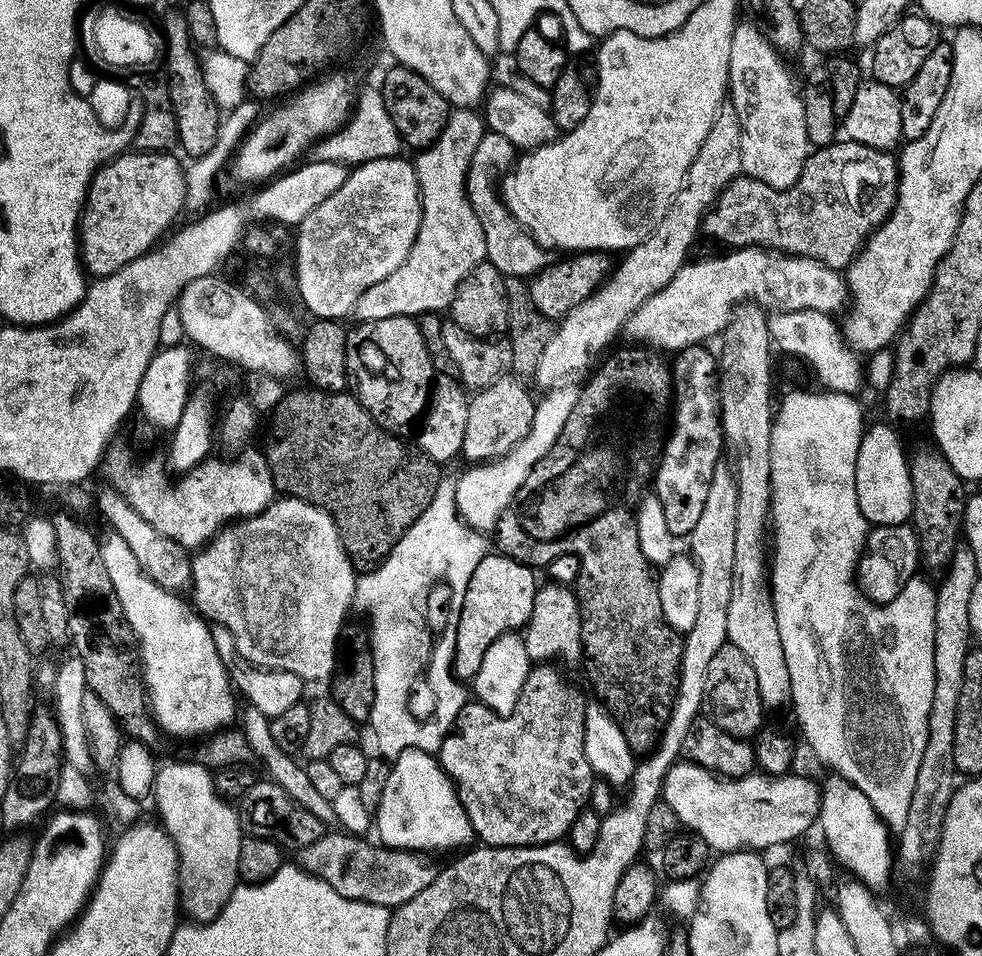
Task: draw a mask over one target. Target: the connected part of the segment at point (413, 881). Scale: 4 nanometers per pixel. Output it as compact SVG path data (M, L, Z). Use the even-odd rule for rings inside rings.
M345 830L325 831L318 842L299 849L298 856L299 867L326 882L326 886L342 894L342 898L389 910L398 909L410 902L410 898L422 894L422 890L434 882L438 871L437 865L432 865L425 853L381 846L376 842L371 844L363 835L352 835Z

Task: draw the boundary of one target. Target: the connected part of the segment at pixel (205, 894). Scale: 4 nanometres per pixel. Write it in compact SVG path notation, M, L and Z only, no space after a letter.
M187 763L188 764L168 764L165 768L164 765L157 767L154 799L156 798L156 812L160 815L160 817L158 817L159 823L174 842L176 853L178 854L178 862L180 863L180 907L183 915L188 915L190 918L189 921L203 922L212 920L216 917L216 915L224 909L226 902L230 902L234 890L238 887L238 881L240 880L240 875L238 874L238 850L240 849L240 842L242 839L242 829L237 809L233 807L229 801L224 800L218 793L216 793L216 787L212 781L213 773L209 771L209 769L203 768L203 766L198 763Z

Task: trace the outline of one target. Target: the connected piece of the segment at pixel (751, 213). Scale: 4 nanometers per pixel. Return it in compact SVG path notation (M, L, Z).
M847 138L837 139L835 142L826 145L824 148L817 148L809 151L808 157L805 158L805 165L802 166L801 176L788 189L775 189L760 181L758 177L750 177L741 174L735 180L731 180L726 186L726 190L722 190L722 194L716 199L716 204L709 212L704 215L703 235L706 237L713 236L716 240L728 244L729 249L738 248L767 248L770 252L782 252L786 256L805 256L811 260L822 262L826 266L837 270L847 269L853 258L864 248L868 237L884 223L884 220L892 212L892 207L896 205L896 196L900 193L900 166L897 157L891 151L883 148L871 148L870 146L862 146L858 142Z

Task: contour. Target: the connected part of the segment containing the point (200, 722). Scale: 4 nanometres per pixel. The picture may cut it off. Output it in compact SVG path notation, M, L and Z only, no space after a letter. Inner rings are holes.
M112 534L109 537L108 541L105 539L101 543L100 553L104 556L110 582L114 582L114 594L118 594L118 602L122 602L122 614L126 614L126 622L130 622L136 643L140 645L138 659L142 665L144 687L148 689L148 707L152 709L161 733L165 737L203 738L209 732L229 727L232 719L235 721L238 716L238 696L222 658L218 658L211 627L187 603L184 605L179 595L154 583L141 571L138 560L120 536Z

